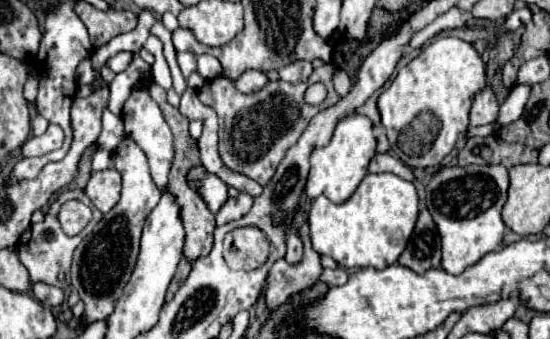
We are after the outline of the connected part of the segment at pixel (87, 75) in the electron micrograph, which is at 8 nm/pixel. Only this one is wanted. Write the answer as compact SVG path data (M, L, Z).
M86 59L84 63L80 63L80 71L76 71L76 77L80 79L80 83L86 83L86 85L96 85L96 71L92 69L90 59Z

